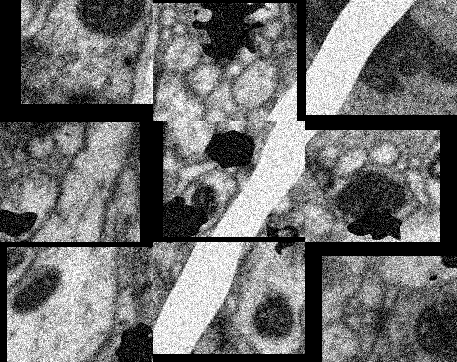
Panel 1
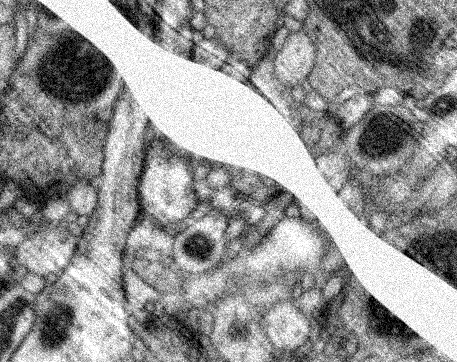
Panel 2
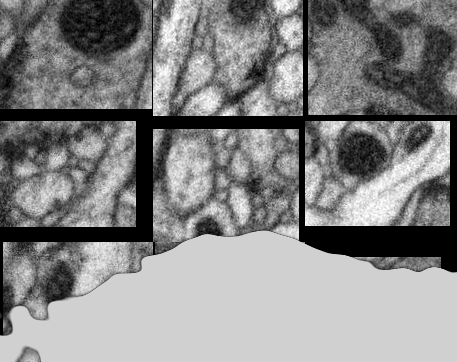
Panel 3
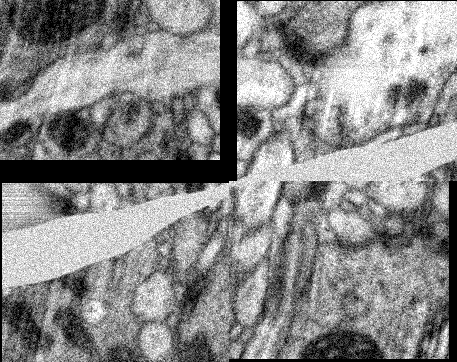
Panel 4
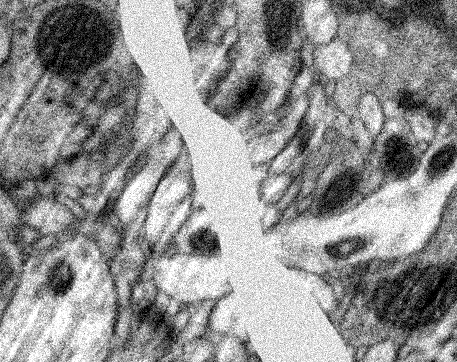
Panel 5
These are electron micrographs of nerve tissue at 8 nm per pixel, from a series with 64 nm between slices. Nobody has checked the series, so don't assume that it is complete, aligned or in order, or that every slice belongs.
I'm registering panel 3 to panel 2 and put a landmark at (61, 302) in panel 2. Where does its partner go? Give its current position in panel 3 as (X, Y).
(66, 267)

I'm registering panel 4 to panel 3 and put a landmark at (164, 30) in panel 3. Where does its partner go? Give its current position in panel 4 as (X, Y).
(275, 352)

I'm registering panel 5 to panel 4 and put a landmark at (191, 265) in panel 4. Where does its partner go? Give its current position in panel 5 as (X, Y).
(303, 90)

